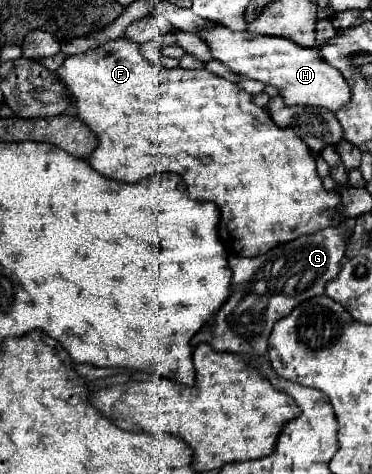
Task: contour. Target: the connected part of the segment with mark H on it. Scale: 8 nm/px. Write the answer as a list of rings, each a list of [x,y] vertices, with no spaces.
[[[223,25],[215,27],[213,31],[205,31],[201,37],[211,47],[213,57],[221,63],[227,63],[231,71],[277,87],[285,105],[321,107],[331,113],[337,113],[337,109],[345,109],[345,105],[349,105],[351,93],[345,77],[309,47],[301,47],[285,37],[255,35],[247,31],[237,33]]]

